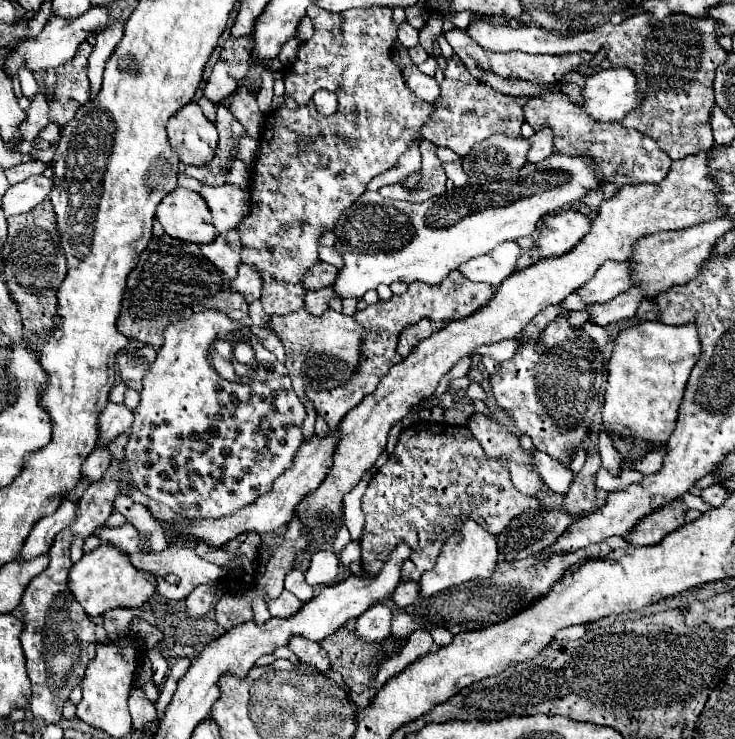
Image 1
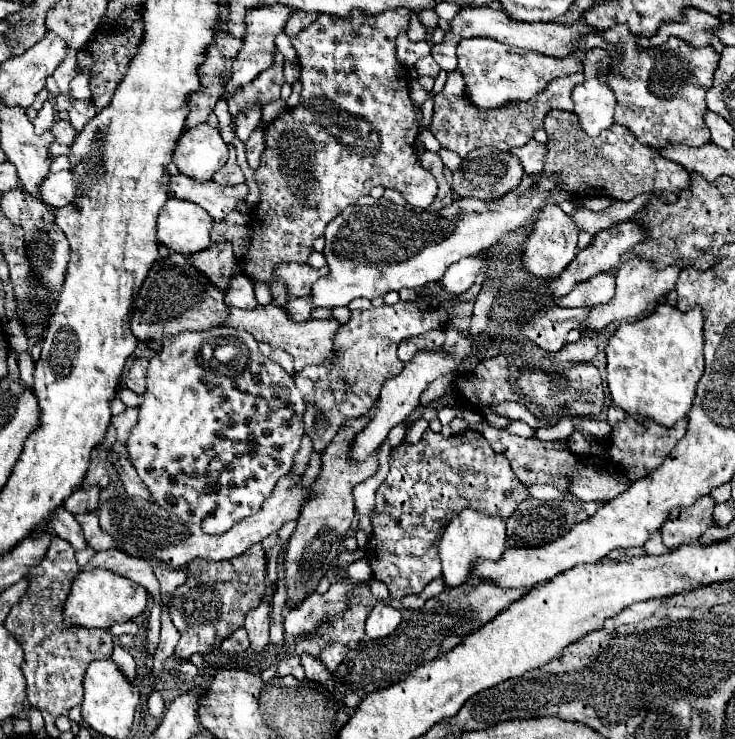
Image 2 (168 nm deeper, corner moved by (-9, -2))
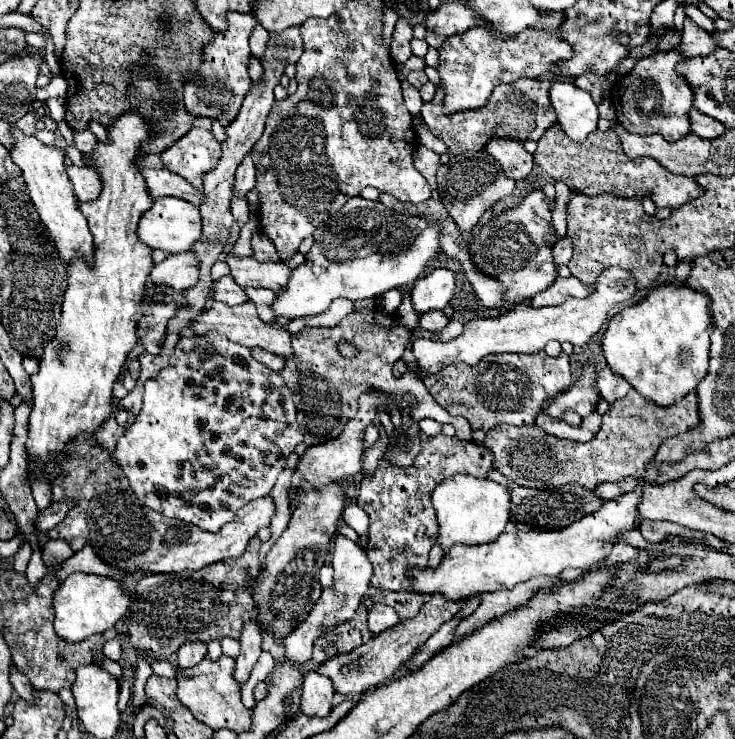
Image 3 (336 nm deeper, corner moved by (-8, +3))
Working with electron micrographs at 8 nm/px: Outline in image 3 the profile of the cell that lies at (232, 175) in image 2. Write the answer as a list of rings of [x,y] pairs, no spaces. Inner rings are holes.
[[[242,196],[232,198],[232,214],[234,214],[234,218],[236,218],[240,224],[246,224],[246,222],[250,220],[250,216],[252,216],[252,212],[250,212],[250,208],[248,208],[248,200],[242,198]]]

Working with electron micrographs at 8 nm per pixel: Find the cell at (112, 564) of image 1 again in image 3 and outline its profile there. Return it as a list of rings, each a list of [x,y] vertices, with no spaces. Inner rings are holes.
[[[70,574],[54,592],[54,628],[64,640],[80,642],[92,634],[112,628],[120,618],[126,616],[128,606],[130,594],[122,590],[118,580],[98,574]]]

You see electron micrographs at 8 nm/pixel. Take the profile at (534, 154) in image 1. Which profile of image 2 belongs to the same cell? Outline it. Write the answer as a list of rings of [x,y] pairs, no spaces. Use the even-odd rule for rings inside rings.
[[[531,139],[523,147],[509,149],[509,153],[521,161],[521,167],[523,167],[525,175],[537,175],[537,173],[543,171],[543,157],[547,155],[545,149],[547,149],[545,145]]]

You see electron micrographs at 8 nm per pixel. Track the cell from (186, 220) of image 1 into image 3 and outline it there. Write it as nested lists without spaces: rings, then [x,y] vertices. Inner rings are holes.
[[[158,198],[158,200],[154,200],[152,208],[140,218],[138,236],[150,248],[160,248],[168,254],[188,252],[202,238],[200,210],[180,198]]]

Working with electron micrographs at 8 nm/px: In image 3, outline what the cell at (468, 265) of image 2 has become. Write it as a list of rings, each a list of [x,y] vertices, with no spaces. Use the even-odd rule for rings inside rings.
[[[448,266],[434,268],[428,276],[420,278],[412,286],[412,304],[418,310],[418,314],[424,314],[432,308],[444,308],[450,304],[456,292],[456,280],[458,272]]]

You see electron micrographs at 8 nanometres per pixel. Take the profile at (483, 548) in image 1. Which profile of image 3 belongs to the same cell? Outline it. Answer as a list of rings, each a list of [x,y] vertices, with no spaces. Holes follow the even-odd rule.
[[[456,474],[452,478],[446,478],[442,484],[438,484],[432,492],[432,504],[436,508],[438,516],[438,544],[442,546],[442,552],[450,552],[454,544],[490,544],[494,542],[506,528],[510,520],[510,492],[488,480],[488,478],[474,478],[466,474]]]

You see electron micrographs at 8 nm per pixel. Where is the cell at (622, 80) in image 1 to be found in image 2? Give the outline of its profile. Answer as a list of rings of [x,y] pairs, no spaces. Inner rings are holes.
[[[587,79],[581,85],[575,85],[571,99],[575,105],[573,113],[589,137],[597,137],[603,129],[609,129],[613,125],[617,101],[609,85],[603,85],[597,79]]]

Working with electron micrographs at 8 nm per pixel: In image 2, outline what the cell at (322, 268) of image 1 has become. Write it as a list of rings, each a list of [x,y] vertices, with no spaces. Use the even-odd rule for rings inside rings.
[[[279,263],[273,271],[275,279],[279,279],[291,297],[307,297],[311,293],[311,285],[327,275],[327,267],[315,269],[309,265],[299,265],[299,263]]]

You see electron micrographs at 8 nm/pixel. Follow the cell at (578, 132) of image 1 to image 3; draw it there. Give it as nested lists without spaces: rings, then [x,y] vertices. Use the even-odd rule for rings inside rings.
[[[552,124],[544,136],[538,140],[538,150],[534,152],[536,164],[550,174],[554,180],[564,182],[574,192],[584,192],[588,196],[598,194],[612,194],[620,198],[634,198],[634,196],[650,196],[658,208],[678,208],[684,206],[698,196],[702,196],[704,188],[696,184],[696,180],[688,176],[670,174],[668,168],[662,168],[656,160],[650,158],[638,158],[630,160],[622,152],[622,144],[614,130],[596,130],[590,134],[590,140],[586,142],[574,142],[566,138],[566,132],[558,128],[558,124]]]

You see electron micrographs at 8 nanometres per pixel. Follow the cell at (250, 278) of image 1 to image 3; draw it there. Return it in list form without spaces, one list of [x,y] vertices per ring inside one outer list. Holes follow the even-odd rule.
[[[222,276],[218,282],[214,282],[214,300],[224,302],[228,306],[238,306],[248,302],[248,296],[232,276]]]

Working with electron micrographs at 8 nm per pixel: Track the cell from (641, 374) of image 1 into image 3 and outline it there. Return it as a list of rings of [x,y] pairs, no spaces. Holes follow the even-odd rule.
[[[670,284],[654,288],[640,304],[612,316],[602,336],[602,352],[612,372],[658,406],[682,400],[708,372],[712,332],[708,302],[706,292]]]

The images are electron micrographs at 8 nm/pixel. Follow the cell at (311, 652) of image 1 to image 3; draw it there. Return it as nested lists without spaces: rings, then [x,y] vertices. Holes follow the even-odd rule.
[[[310,670],[304,674],[302,702],[300,702],[302,714],[328,716],[332,710],[332,696],[334,696],[334,686],[326,676],[322,676],[316,670]]]

